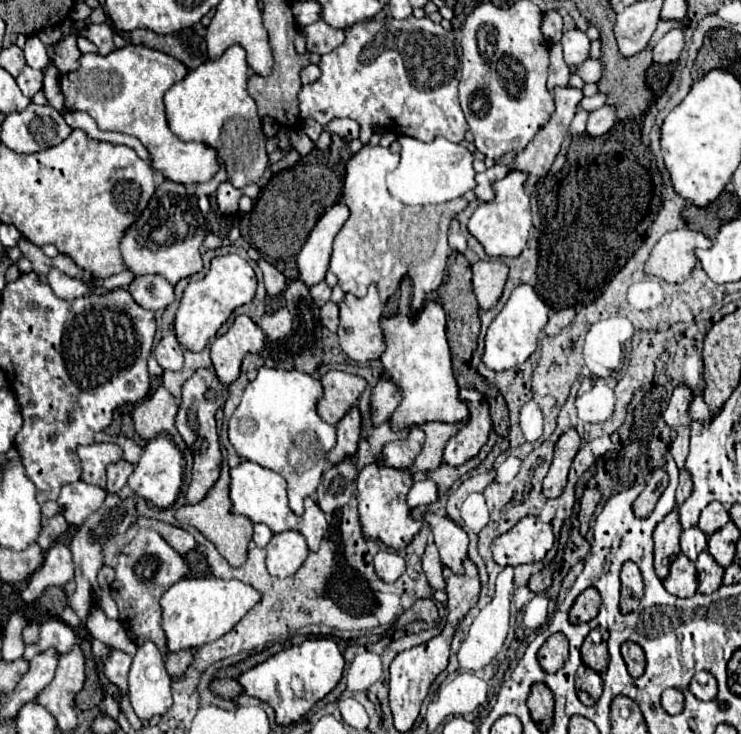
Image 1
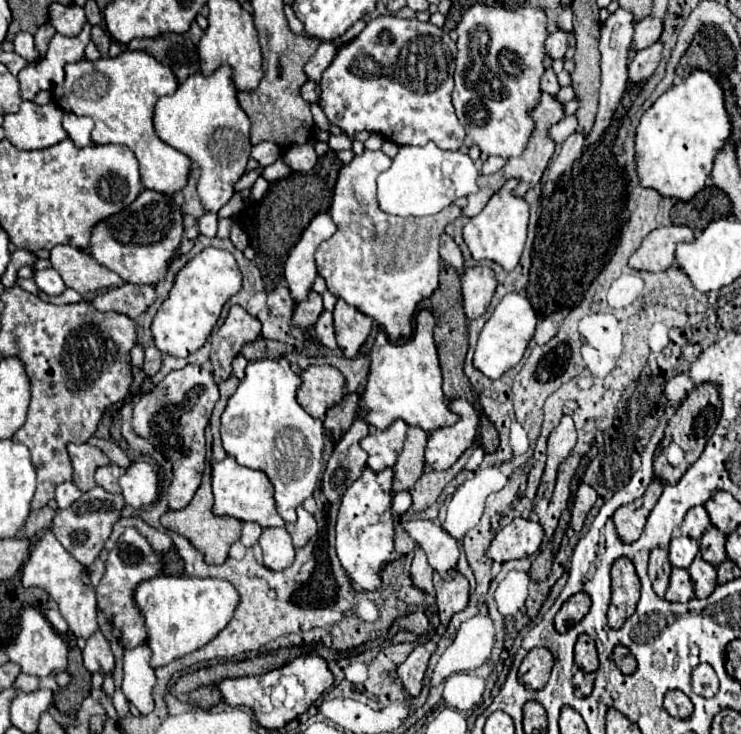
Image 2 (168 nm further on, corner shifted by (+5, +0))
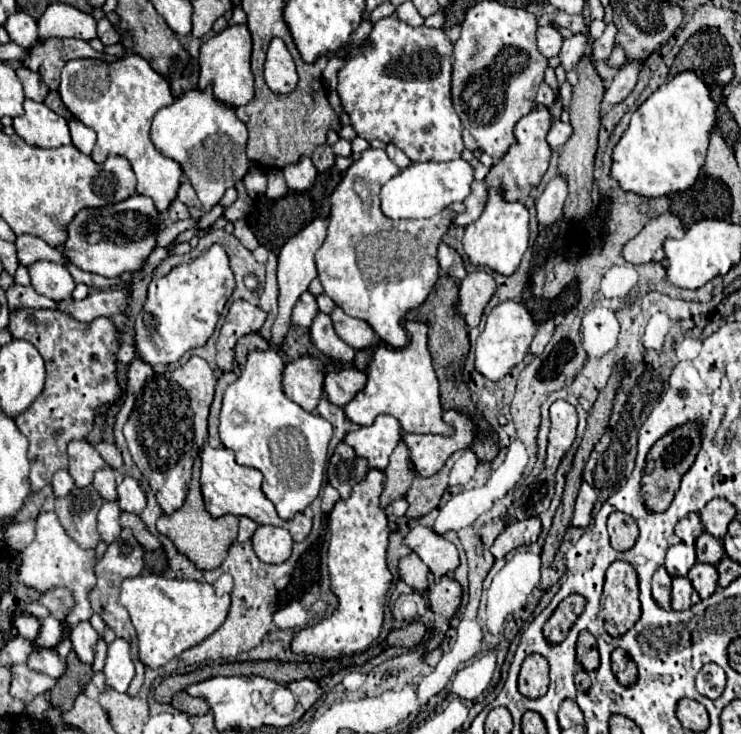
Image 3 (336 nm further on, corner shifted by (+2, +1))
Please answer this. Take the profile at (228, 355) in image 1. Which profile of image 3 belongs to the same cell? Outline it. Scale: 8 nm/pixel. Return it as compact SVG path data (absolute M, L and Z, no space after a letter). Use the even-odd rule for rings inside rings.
M234 300L230 306L230 312L226 316L226 322L220 330L218 342L216 342L216 364L222 372L230 372L234 366L234 348L236 342L252 332L258 332L266 320L266 312L258 306L252 306L246 300Z

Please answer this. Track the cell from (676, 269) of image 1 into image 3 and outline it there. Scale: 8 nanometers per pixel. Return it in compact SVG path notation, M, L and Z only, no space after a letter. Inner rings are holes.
M662 214L650 220L644 230L632 238L626 246L622 256L630 264L648 264L648 262L662 262L664 260L664 240L666 238L682 238L686 234L684 224L674 214Z

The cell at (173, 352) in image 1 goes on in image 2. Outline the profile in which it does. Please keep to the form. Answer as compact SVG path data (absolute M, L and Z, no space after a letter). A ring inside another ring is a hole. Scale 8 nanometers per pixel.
M147 347L147 349L145 349L143 371L145 371L147 377L153 377L153 375L159 371L159 367L161 367L161 359L163 359L163 355L161 355L161 351L159 351L157 347Z

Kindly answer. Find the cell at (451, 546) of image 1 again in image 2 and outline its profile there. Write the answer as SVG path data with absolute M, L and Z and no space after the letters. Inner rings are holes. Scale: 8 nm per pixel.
M407 521L403 529L425 551L429 565L439 575L455 569L459 559L459 543L447 531L433 521Z

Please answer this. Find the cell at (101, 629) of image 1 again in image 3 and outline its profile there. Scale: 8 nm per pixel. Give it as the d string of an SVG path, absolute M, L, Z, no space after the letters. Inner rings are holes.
M42 512L36 518L36 538L26 550L22 552L22 564L18 572L18 580L30 588L36 588L40 592L48 592L52 588L68 588L76 600L72 610L66 614L66 624L74 628L76 624L90 620L94 614L88 594L96 586L96 574L94 574L94 550L82 550L60 526L58 516L54 512Z

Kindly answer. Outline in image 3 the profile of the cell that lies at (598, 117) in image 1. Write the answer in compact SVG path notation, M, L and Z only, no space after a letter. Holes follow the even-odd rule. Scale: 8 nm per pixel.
M554 176L536 198L536 216L540 224L552 224L562 218L562 206L568 196L566 176Z

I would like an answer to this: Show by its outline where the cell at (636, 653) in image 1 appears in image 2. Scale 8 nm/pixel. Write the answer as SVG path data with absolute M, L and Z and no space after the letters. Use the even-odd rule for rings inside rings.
M617 645L613 651L613 661L617 665L617 669L625 675L631 675L635 671L635 657L631 655L631 651L623 645Z

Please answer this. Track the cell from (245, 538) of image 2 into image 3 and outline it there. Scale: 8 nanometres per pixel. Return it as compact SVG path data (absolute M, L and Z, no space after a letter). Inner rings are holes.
M242 516L242 518L240 518L240 534L238 534L238 542L246 542L246 540L250 540L252 534L256 532L256 528L258 528L258 524L256 524L254 520Z

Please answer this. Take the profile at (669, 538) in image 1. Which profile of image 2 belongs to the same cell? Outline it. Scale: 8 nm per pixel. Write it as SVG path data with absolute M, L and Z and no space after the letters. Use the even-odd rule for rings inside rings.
M653 549L651 559L649 559L649 579L653 583L653 591L663 597L669 585L669 575L671 575L671 563L667 557L665 549Z

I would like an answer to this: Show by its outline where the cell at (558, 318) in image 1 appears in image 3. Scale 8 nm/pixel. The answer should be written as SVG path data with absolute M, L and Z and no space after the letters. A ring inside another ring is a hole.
M549 319L548 322L538 324L536 336L534 336L532 344L530 344L530 352L532 352L534 356L540 356L540 352L544 350L544 346L548 344L548 340L552 338L555 327L556 325L553 319Z

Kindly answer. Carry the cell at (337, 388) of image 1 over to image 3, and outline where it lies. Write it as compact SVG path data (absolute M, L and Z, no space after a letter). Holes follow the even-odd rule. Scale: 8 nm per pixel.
M312 356L292 360L284 368L284 394L300 404L306 412L314 412L324 392L326 366Z

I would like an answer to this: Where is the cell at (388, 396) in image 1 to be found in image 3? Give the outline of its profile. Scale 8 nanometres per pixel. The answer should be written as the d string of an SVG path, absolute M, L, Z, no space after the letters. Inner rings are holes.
M340 442L328 462L328 482L340 492L340 496L342 498L350 496L352 486L364 480L366 472L368 472L366 460L358 458L352 446L348 446L346 442ZM336 454L340 458L336 458Z

